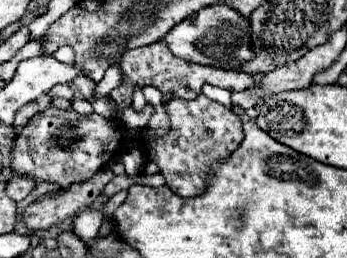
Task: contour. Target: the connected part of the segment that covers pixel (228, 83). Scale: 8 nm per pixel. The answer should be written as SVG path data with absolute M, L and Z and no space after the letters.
M165 41L159 43L151 43L149 47L137 47L133 51L125 51L125 55L119 61L119 67L123 71L123 81L119 87L115 87L111 91L111 99L119 105L119 107L129 107L131 99L133 99L133 89L135 87L157 87L161 93L169 93L171 99L179 97L179 99L195 99L201 93L201 85L209 83L221 89L229 89L229 91L245 91L249 87L253 87L253 77L241 71L225 71L225 69L215 69L215 67L203 67L203 65L193 65L187 63L183 59L177 59Z

